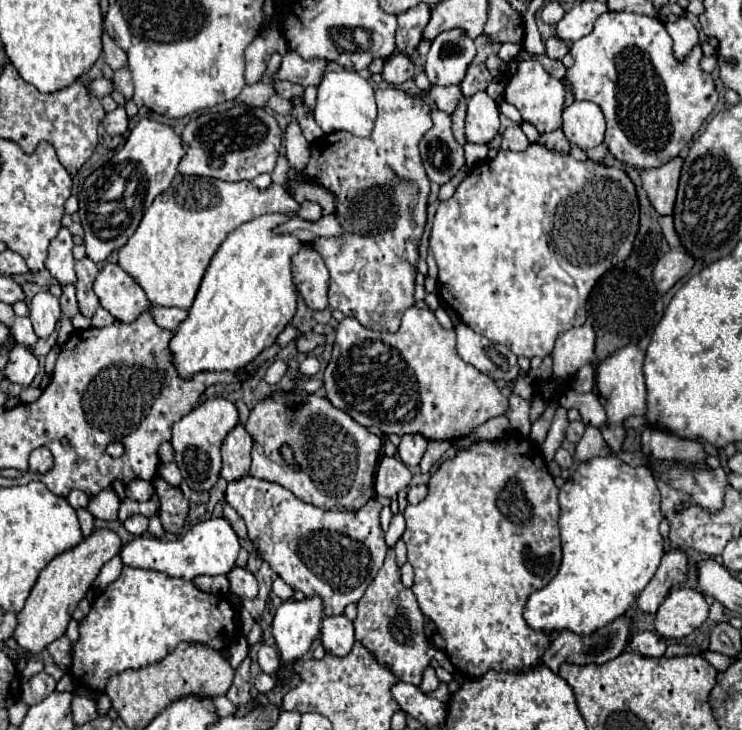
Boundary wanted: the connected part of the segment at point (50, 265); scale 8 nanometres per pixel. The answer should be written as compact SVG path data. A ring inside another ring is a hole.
M60 228L58 236L52 240L52 244L48 248L48 258L46 258L46 268L60 284L70 284L70 282L74 284L76 282L72 248L74 248L74 240L72 240L70 230Z

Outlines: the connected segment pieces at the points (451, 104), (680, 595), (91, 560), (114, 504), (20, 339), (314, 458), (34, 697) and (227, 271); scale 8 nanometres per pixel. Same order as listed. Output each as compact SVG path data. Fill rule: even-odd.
M450 85L447 87L430 86L428 94L434 100L436 108L442 110L442 112L446 112L446 114L452 114L454 108L456 108L456 104L458 104L458 100L462 98L462 92L460 92L458 85Z
M692 588L672 590L656 612L654 626L664 638L684 638L704 624L708 604L704 596Z
M102 528L102 530L92 532L88 538L84 538L78 546L58 554L40 572L40 576L38 576L38 580L36 580L36 584L26 600L26 606L18 614L18 628L14 632L16 642L34 654L34 652L44 650L52 640L60 638L66 632L66 626L72 618L70 612L86 596L86 592L90 590L100 568L110 558L114 558L120 552L120 548L122 548L120 536L108 528Z
M106 488L100 494L96 494L88 504L88 510L102 520L116 520L118 508L120 508L120 498L112 488Z
M16 318L14 320L14 326L12 326L12 334L16 338L18 344L24 344L24 346L34 346L36 344L36 334L32 330L32 322L30 318Z
M278 390L270 398L260 400L252 408L244 428L254 438L250 476L276 482L292 490L300 500L314 504L318 508L326 508L326 510L358 510L374 496L374 470L380 456L382 438L370 434L364 426L354 422L344 410L334 408L326 396ZM284 446L290 446L294 460L298 464L298 470L292 470L290 464L282 458Z
M40 672L40 674L34 674L26 684L22 684L22 700L28 706L34 706L54 690L56 690L56 680L50 674Z
M264 214L236 228L220 244L204 274L188 320L180 324L170 344L180 376L244 368L264 348L272 346L294 318L298 288L292 274L292 256L298 254L302 242L292 234L274 232L290 218L288 214Z

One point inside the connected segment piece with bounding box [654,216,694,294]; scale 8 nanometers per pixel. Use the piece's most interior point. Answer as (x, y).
(676, 263)

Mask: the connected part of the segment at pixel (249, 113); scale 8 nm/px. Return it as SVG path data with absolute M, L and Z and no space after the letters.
M234 104L226 110L192 118L182 132L182 140L186 156L178 166L180 174L240 182L254 180L258 174L270 174L274 170L282 146L282 128L278 126L276 118L264 108Z

